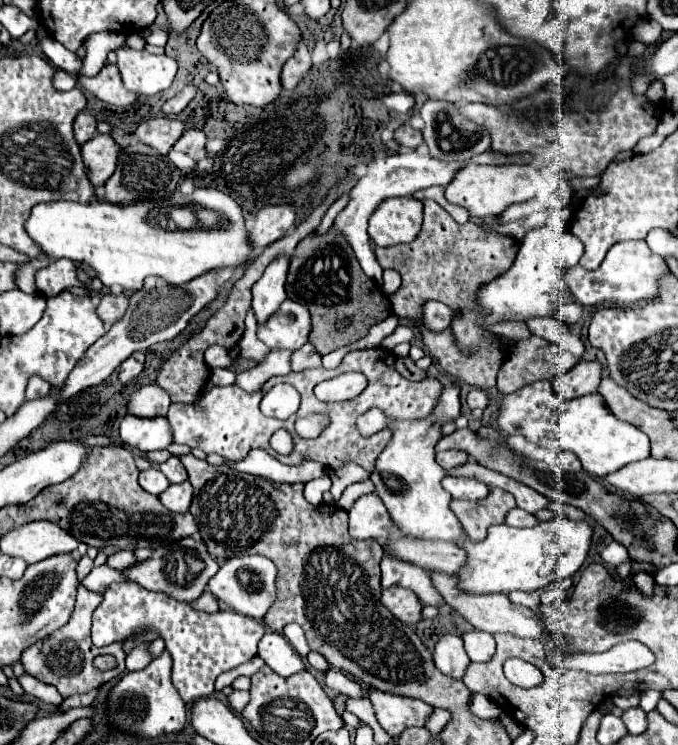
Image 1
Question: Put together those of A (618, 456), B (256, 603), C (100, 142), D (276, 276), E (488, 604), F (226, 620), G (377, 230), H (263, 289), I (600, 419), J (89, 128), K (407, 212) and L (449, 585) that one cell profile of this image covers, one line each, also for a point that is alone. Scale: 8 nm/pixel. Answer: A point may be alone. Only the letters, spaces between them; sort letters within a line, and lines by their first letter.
A I
B
C
D H
E L
F
G K
J

